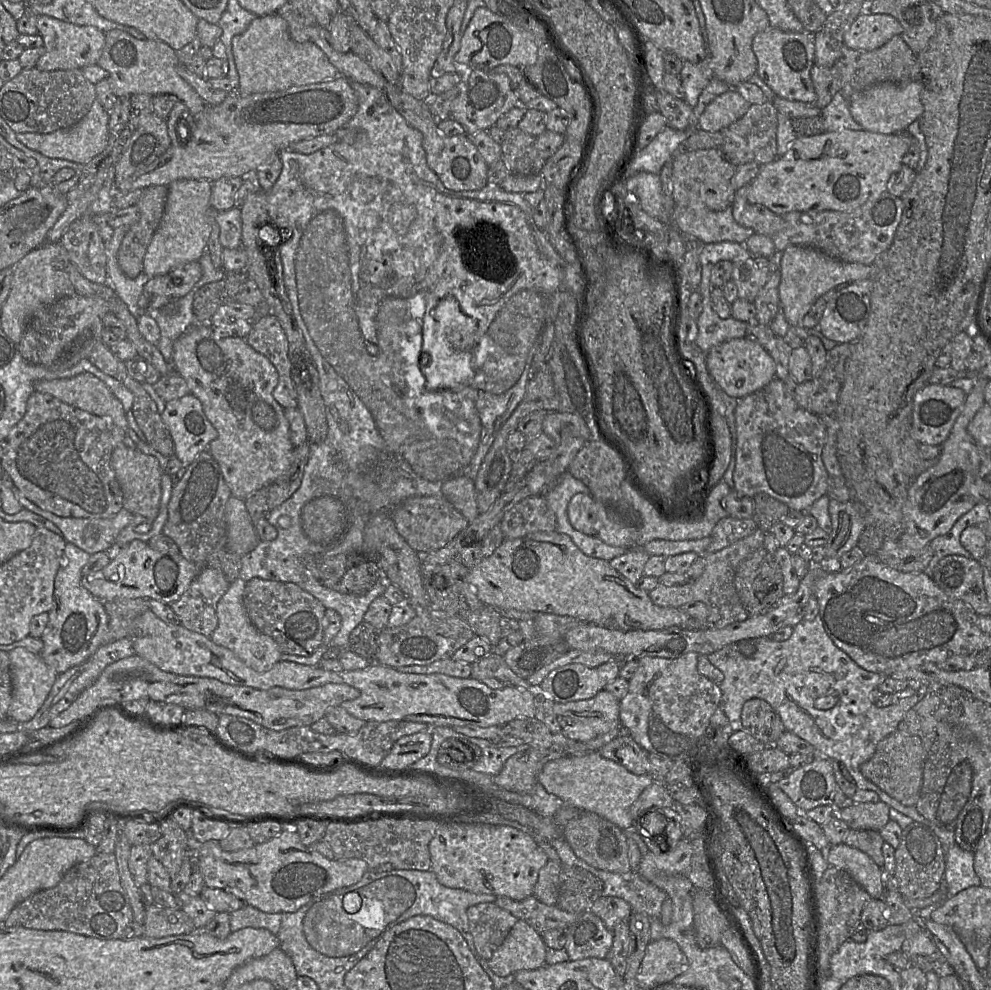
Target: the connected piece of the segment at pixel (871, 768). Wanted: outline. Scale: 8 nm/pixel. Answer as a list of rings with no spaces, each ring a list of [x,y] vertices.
[[[896,730],[883,738],[873,756],[860,766],[861,774],[904,806],[915,806],[922,785],[924,748],[918,736]]]

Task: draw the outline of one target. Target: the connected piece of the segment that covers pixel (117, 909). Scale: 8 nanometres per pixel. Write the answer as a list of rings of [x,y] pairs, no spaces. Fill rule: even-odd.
[[[114,853],[96,854],[69,869],[53,888],[41,890],[18,903],[4,920],[7,927],[22,926],[36,930],[68,931],[101,940],[121,939],[126,926],[134,921],[128,896],[122,887]]]

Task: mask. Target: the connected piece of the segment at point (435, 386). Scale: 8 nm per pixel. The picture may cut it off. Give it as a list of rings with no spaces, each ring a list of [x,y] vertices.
[[[454,297],[442,298],[433,311],[433,317],[436,325],[432,329],[427,329],[422,343],[422,356],[429,358],[426,365],[422,365],[421,358],[421,372],[426,379],[426,389],[428,391],[462,389],[475,377],[473,364],[481,364],[474,352],[478,344],[475,342],[469,347],[468,330],[458,327],[457,324],[465,324],[467,317]]]

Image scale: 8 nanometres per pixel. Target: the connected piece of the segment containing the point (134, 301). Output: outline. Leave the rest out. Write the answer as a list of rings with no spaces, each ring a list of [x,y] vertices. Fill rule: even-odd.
[[[122,225],[114,228],[111,240],[105,243],[106,270],[108,284],[127,305],[131,314],[138,318],[146,313],[140,307],[139,299],[145,284],[150,280],[150,276],[142,271],[136,278],[129,278],[121,271],[117,262],[118,249],[130,226]]]

